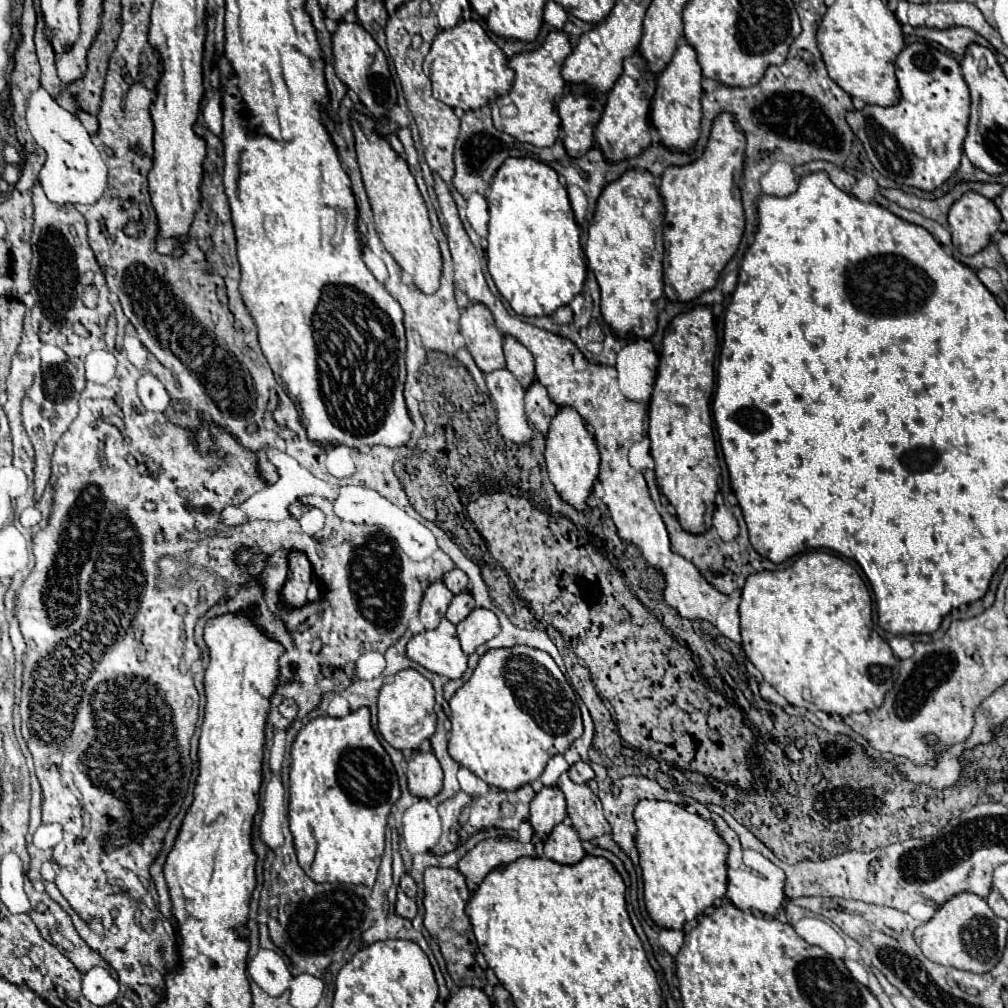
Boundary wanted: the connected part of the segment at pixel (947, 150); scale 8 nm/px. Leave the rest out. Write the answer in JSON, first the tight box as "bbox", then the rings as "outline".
{"bbox":[847,41,969,191],"outline":[[[921,41],[907,45],[899,53],[895,67],[897,67],[897,81],[901,89],[899,105],[893,107],[865,105],[863,111],[847,113],[847,121],[851,121],[855,135],[863,141],[869,161],[883,177],[899,185],[917,187],[921,191],[933,191],[939,185],[943,185],[947,179],[951,179],[961,165],[963,139],[967,135],[967,123],[969,123],[969,89],[967,83],[963,81],[959,63],[951,55]]]}

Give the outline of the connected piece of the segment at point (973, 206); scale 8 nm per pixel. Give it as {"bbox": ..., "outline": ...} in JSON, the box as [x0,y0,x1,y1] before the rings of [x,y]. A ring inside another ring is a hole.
{"bbox":[949,191,1001,255],"outline":[[[969,191],[949,211],[949,229],[953,245],[961,255],[975,255],[989,245],[999,231],[1001,213],[995,203],[983,195]]]}

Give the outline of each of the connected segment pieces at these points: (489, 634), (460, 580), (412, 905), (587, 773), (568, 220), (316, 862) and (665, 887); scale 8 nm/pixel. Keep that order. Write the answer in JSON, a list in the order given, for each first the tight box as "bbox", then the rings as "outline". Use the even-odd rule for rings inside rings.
[{"bbox":[457,609,501,655],"outline":[[[473,609],[471,615],[457,625],[457,635],[467,655],[475,653],[479,645],[493,639],[499,631],[501,631],[499,619],[489,609]]]},{"bbox":[443,569,469,593],"outline":[[[453,569],[453,571],[449,571],[445,577],[443,577],[443,583],[447,585],[447,589],[451,591],[451,593],[463,593],[463,591],[467,591],[467,583],[469,583],[469,579],[467,579],[467,575],[461,571],[461,569]]]},{"bbox":[395,891,417,919],"outline":[[[403,891],[397,893],[395,909],[397,909],[397,913],[399,913],[401,917],[405,917],[405,919],[413,919],[413,917],[417,915],[417,903],[415,903],[415,899],[407,897]]]},{"bbox":[569,761,595,783],"outline":[[[577,761],[569,769],[569,779],[575,781],[575,783],[589,783],[591,779],[595,779],[595,773],[593,773],[593,769],[587,763]]]},{"bbox":[487,157,585,317],"outline":[[[509,157],[497,171],[489,193],[489,235],[487,235],[487,265],[495,287],[511,305],[517,315],[541,317],[551,315],[559,307],[567,305],[575,295],[581,293],[585,281],[585,261],[581,257],[579,227],[573,219],[573,209],[565,187],[559,183],[557,173],[535,159],[513,159]]]},{"bbox":[289,707,397,887],"outline":[[[367,707],[347,717],[315,717],[297,733],[291,747],[289,771],[289,829],[295,839],[299,865],[315,883],[349,883],[365,887],[375,883],[383,857],[387,817],[397,799],[397,773],[371,729]]]},{"bbox":[635,801,727,929],"outline":[[[639,801],[635,811],[635,845],[639,851],[639,867],[643,873],[643,899],[649,917],[655,925],[663,929],[681,929],[685,923],[693,921],[715,899],[723,897],[727,891],[727,845],[715,833],[711,821],[705,821],[701,815],[689,813],[685,807],[667,803],[667,801]]]}]

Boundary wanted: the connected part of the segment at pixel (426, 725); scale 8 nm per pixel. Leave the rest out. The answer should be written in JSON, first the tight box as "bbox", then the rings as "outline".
{"bbox":[377,669,437,753],"outline":[[[403,669],[393,677],[391,683],[385,683],[379,691],[379,699],[377,699],[379,733],[397,751],[403,753],[419,751],[425,745],[425,741],[429,741],[435,733],[437,715],[433,707],[435,707],[435,691],[431,681],[427,681],[415,669]]]}

